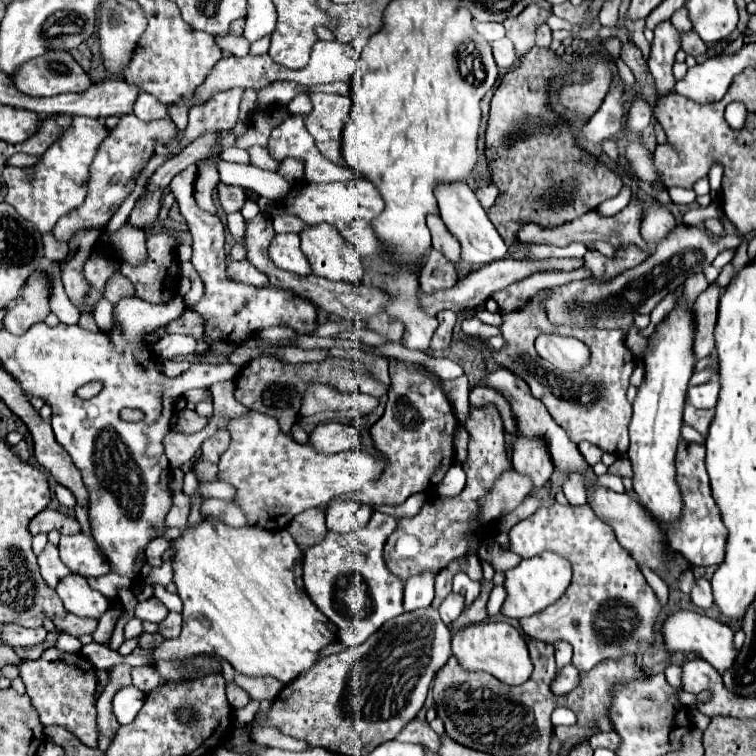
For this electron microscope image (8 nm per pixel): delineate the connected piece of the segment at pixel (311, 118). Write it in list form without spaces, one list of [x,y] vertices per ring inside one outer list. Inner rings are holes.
[[[311,93],[313,111],[307,115],[307,131],[313,135],[317,149],[335,163],[345,163],[341,159],[341,127],[351,111],[351,97],[345,95],[327,95],[327,93]]]

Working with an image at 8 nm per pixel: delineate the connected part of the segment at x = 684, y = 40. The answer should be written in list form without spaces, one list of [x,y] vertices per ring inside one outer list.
[[[689,31],[681,37],[681,49],[683,49],[687,55],[697,57],[707,52],[707,45],[702,39],[695,33],[695,31]]]

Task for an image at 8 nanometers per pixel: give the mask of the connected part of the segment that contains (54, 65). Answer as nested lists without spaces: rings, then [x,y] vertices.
[[[49,51],[41,59],[31,59],[11,79],[21,93],[31,97],[81,93],[93,85],[89,73],[63,51]]]

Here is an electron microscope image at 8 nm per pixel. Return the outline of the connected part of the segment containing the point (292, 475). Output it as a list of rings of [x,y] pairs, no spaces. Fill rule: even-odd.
[[[251,411],[249,415],[235,419],[229,427],[229,433],[231,433],[231,445],[219,459],[219,479],[231,483],[237,489],[237,495],[233,501],[245,511],[249,525],[255,525],[255,527],[261,527],[267,531],[285,529],[295,515],[299,515],[311,507],[319,507],[337,495],[349,493],[349,500],[351,500],[351,495],[355,491],[361,491],[365,483],[375,481],[385,469],[385,459],[377,453],[341,451],[341,453],[325,455],[325,453],[319,453],[317,449],[313,449],[313,445],[309,445],[309,443],[299,445],[289,435],[279,431],[277,421],[273,417],[261,415],[257,411]]]

